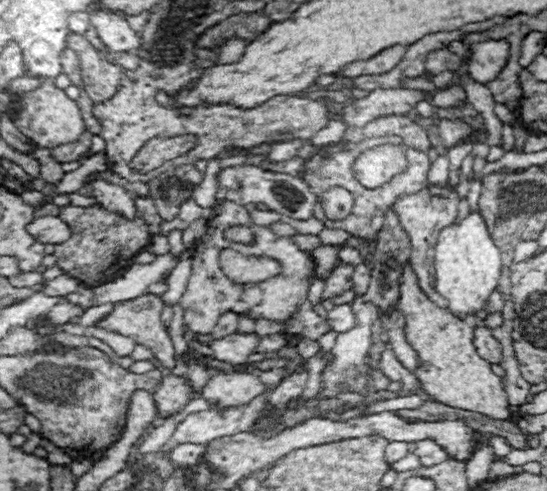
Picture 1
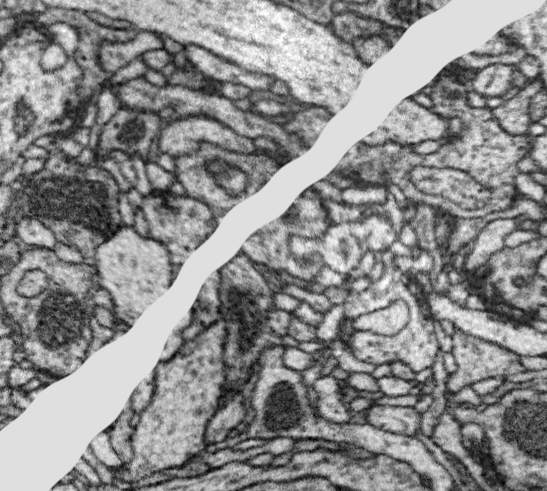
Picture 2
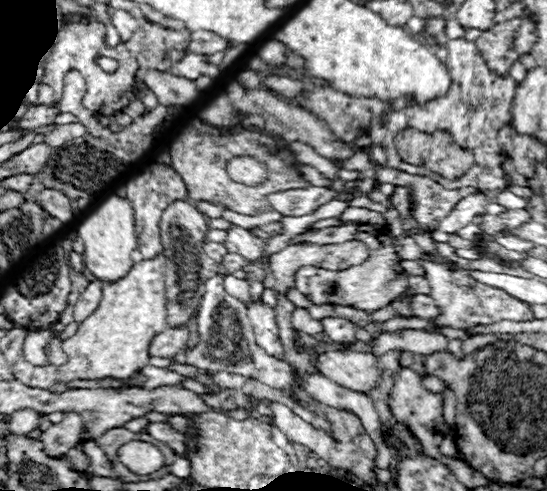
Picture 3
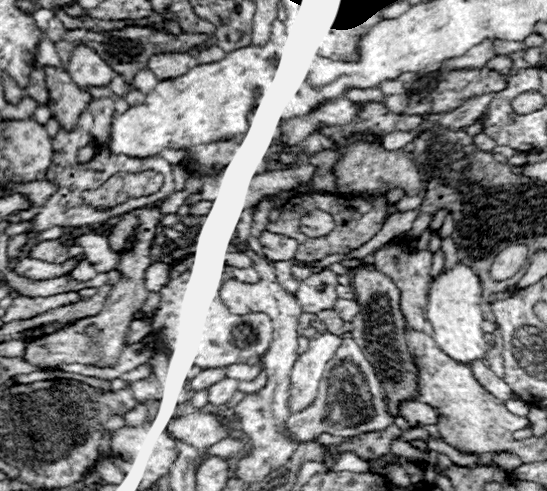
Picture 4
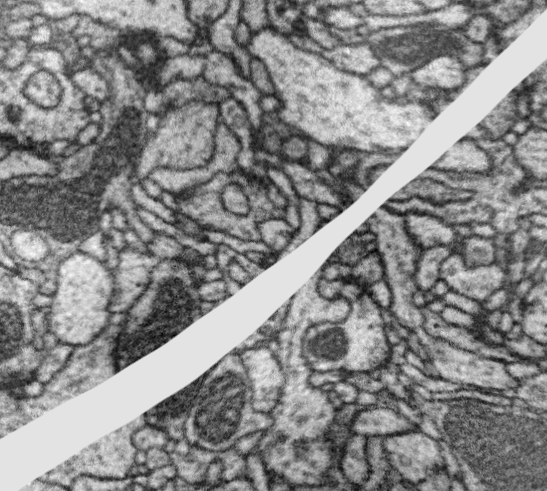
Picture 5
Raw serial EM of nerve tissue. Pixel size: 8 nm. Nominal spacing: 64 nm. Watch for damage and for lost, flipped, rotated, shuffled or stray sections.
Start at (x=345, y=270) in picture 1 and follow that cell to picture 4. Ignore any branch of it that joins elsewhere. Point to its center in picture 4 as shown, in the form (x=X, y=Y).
(x=335, y=324)

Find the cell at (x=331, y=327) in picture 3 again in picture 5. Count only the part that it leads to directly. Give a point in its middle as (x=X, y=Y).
(x=347, y=393)

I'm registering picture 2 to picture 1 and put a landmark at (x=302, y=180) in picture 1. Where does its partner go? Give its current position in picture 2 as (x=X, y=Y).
(x=328, y=224)

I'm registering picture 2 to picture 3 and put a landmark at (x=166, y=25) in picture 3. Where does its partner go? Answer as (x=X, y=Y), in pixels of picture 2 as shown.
(x=113, y=29)

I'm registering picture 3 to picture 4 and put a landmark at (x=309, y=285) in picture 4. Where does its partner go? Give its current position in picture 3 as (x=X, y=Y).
(x=256, y=237)

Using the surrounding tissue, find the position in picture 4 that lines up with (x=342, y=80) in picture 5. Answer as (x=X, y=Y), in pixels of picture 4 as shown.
(x=174, y=88)

